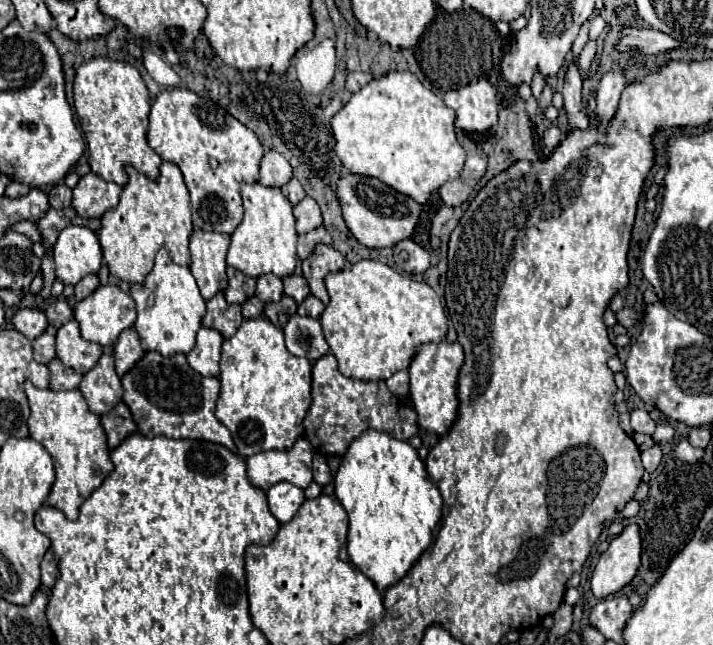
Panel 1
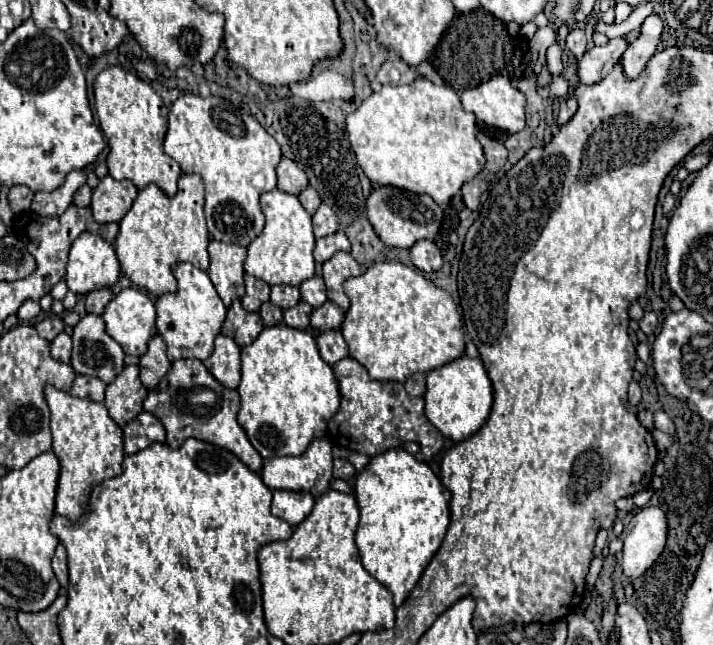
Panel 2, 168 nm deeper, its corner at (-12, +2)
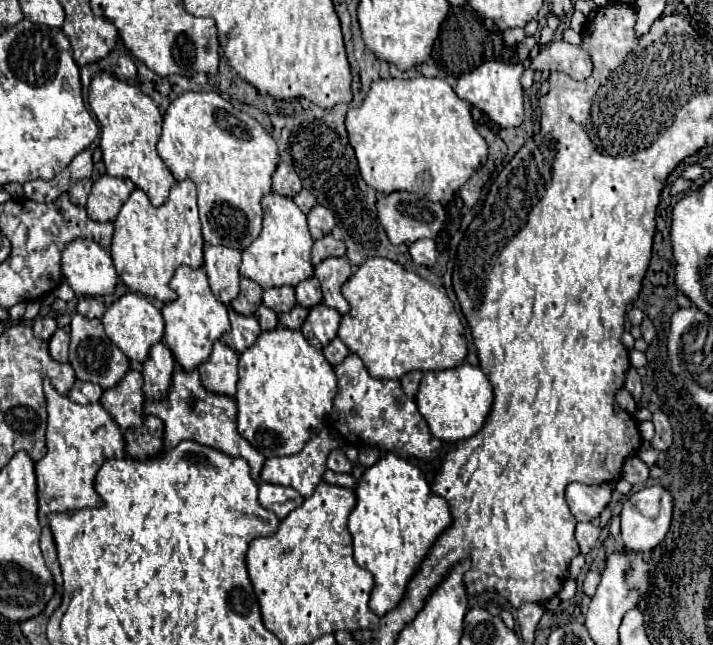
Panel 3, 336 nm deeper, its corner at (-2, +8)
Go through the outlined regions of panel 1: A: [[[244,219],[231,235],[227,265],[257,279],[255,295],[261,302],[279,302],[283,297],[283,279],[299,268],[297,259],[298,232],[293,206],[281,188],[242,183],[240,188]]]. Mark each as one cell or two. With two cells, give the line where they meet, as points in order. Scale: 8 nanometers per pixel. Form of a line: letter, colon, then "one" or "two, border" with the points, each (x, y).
A: two, border (257, 279), (264, 273), (273, 273), (282, 279)

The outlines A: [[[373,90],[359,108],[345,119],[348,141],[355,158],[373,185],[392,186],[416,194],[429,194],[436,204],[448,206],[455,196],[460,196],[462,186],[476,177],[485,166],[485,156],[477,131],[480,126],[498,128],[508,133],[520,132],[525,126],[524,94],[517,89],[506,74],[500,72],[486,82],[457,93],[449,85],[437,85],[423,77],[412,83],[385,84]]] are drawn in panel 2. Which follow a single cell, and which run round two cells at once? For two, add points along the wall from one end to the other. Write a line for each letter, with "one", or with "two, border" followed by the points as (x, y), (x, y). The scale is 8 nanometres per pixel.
A: two, border (460, 94), (458, 96), (461, 105), (473, 115), (478, 125)

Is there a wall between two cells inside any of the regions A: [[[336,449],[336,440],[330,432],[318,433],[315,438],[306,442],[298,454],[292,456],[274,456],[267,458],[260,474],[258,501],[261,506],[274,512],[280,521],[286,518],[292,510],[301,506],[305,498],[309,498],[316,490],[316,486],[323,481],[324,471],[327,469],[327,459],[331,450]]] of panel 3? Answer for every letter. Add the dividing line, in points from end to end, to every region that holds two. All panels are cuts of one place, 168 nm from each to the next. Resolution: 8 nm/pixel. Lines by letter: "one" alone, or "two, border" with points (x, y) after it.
A: two, border (260, 482), (266, 481), (280, 485), (289, 485), (304, 498)

